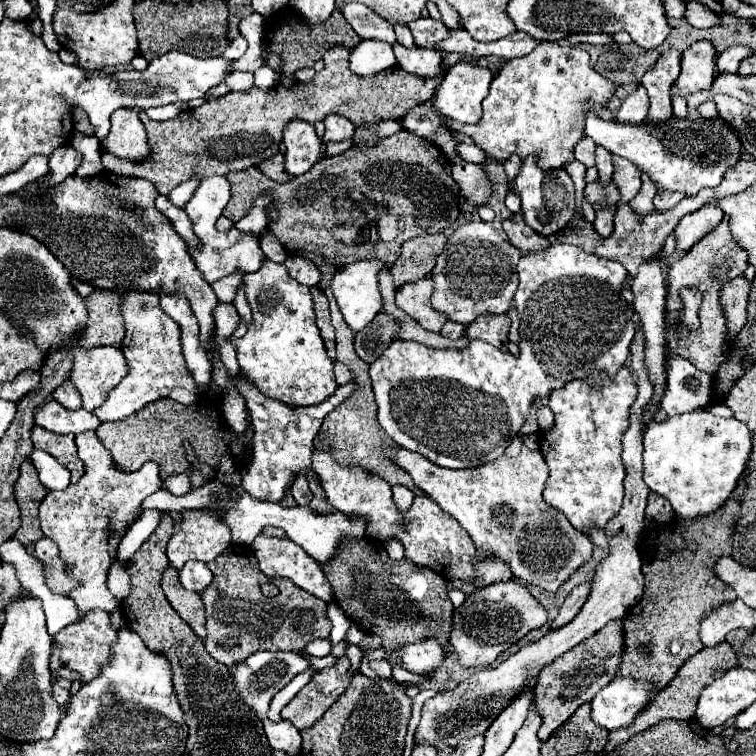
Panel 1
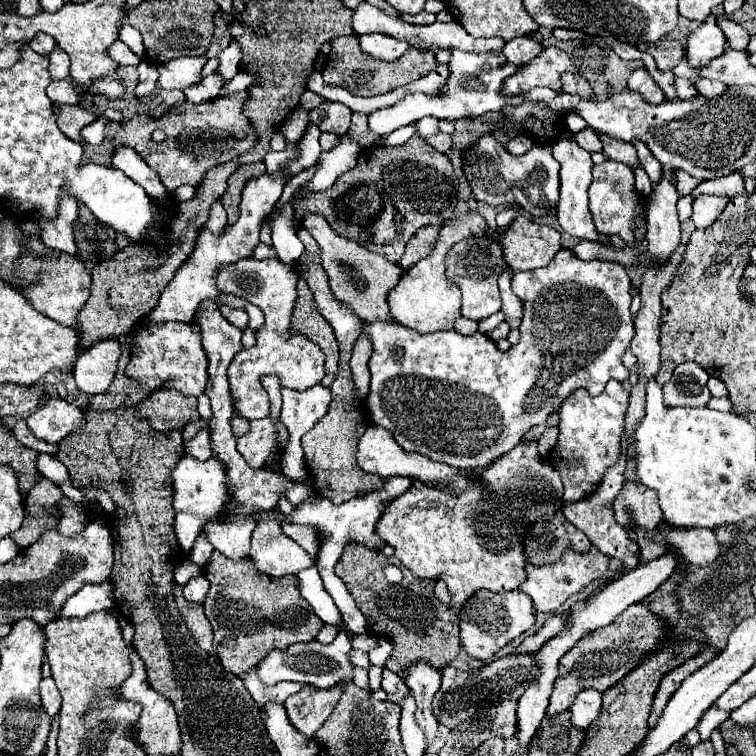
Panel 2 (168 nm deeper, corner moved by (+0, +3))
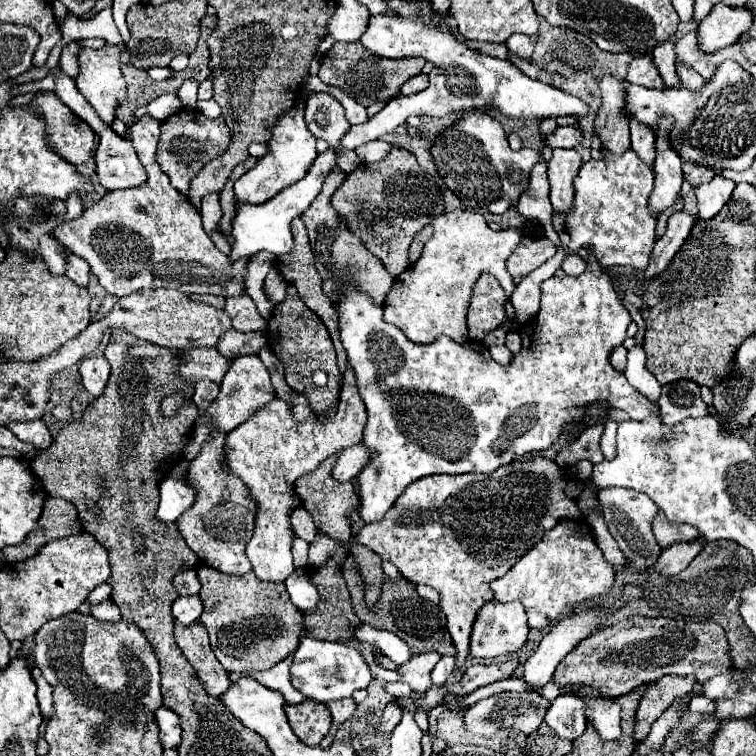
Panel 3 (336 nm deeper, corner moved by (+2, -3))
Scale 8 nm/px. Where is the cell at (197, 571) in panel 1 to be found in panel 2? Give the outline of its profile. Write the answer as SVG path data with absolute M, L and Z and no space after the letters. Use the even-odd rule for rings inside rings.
M197 575L183 587L183 597L191 603L201 603L209 591L209 581L203 575Z

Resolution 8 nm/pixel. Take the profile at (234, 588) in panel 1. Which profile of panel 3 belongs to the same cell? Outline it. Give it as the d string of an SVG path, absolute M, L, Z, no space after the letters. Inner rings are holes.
M201 565L197 575L201 581L199 597L203 601L199 621L207 627L211 649L227 673L245 675L249 671L271 669L297 651L305 633L305 619L291 603L285 583L259 581L255 573L229 575L207 565Z

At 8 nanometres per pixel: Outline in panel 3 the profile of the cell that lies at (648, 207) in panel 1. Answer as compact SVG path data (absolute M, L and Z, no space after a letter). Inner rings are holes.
M631 123L631 149L639 155L641 161L653 167L653 159L655 159L653 131L649 131L647 127L641 127L641 123Z

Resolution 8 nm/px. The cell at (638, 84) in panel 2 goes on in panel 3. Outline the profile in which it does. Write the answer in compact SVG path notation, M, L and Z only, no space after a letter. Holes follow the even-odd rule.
M645 55L645 57L631 61L627 81L633 83L633 85L649 87L649 89L665 89L665 83L661 81L659 71L657 71L651 55Z

